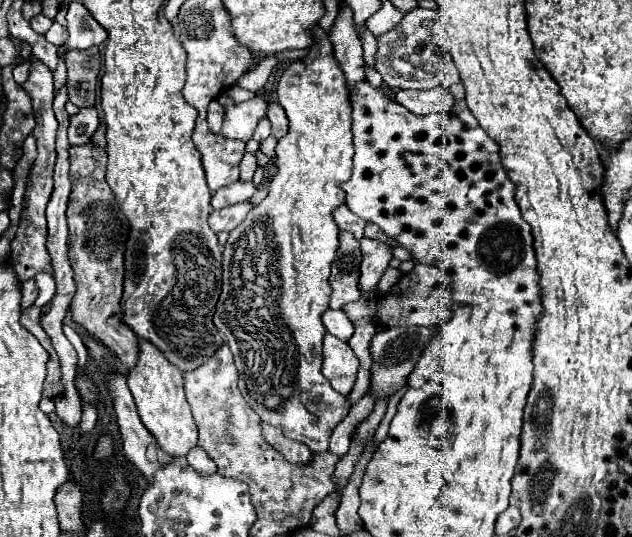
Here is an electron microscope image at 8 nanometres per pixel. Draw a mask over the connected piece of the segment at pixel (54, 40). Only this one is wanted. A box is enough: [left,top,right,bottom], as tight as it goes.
[45,20,69,46]

